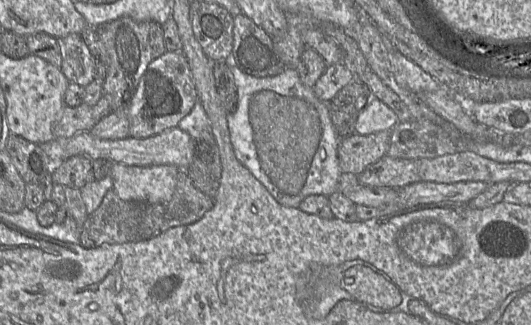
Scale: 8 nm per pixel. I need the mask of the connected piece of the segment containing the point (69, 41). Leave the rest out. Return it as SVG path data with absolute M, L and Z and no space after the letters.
M80 34L57 38L62 55L61 71L69 82L86 87L96 78L95 61Z

